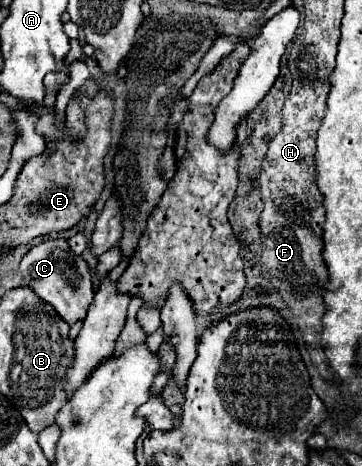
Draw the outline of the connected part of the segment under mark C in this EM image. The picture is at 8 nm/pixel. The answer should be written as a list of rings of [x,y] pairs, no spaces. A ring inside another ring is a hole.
[[[48,238],[34,246],[20,262],[20,274],[24,286],[28,286],[36,296],[54,306],[54,310],[68,322],[74,324],[86,316],[86,310],[94,298],[94,286],[90,278],[90,266],[80,256],[74,254],[66,238]]]

